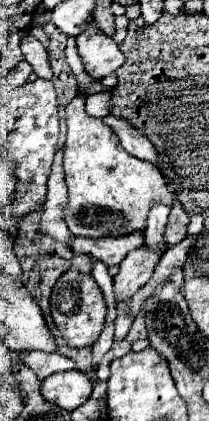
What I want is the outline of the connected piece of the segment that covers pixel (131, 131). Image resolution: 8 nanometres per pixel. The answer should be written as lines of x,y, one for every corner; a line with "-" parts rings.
107,116
103,118
103,122
107,126
111,126
121,142
121,146
135,158
139,160
147,160
155,166
159,166
159,154
153,148
151,140
147,136
143,136
139,130
135,130
129,122
125,122
125,118
117,118
117,116

